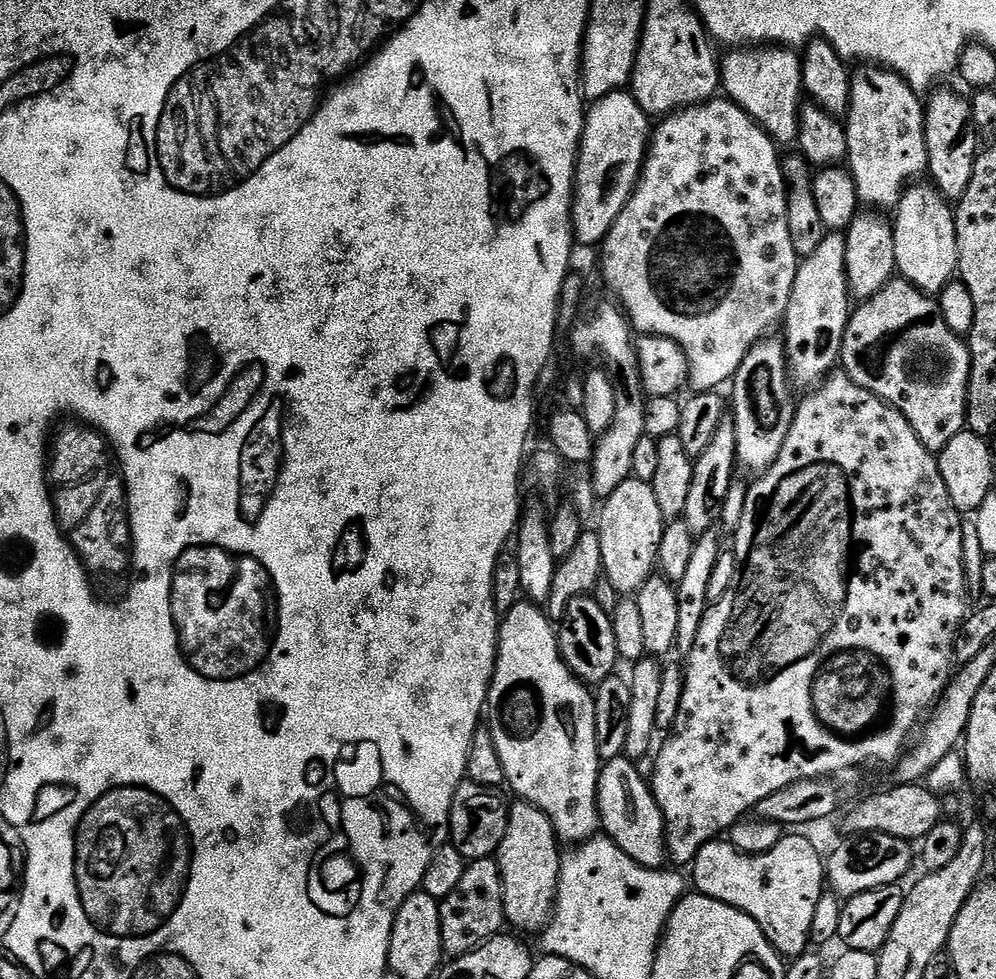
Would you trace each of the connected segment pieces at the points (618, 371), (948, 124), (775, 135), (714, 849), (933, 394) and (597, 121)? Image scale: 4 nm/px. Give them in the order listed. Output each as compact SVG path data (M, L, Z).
M615 303L612 304L598 305L593 316L588 316L585 320L577 319L570 328L573 350L580 356L592 356L597 352L604 359L603 371L607 372L614 382L616 391L616 413L612 425L603 436L595 441L592 450L590 483L596 498L614 494L614 490L618 490L622 482L629 480L634 466L634 449L645 436L644 402L646 397L638 370L634 329L623 311Z
M936 90L927 97L924 110L924 129L926 130L926 150L928 151L927 175L937 192L949 202L958 202L970 186L974 174L978 147L978 133L972 121L972 105L956 92Z
M756 46L751 50L732 50L728 57L723 57L722 63L720 64L720 82L722 85L722 92L727 99L733 100L742 110L746 110L746 114L750 114L750 118L754 118L756 123L776 141L777 145L789 146L795 145L796 139L798 138L798 122L800 121L800 106L802 103L802 93L804 91L804 83L802 82L802 70L800 69L800 56L791 48L783 46Z
M785 834L766 854L747 856L740 852L727 839L717 838L710 841L702 850L698 850L696 859L690 865L690 880L696 883L695 891L702 896L709 896L723 904L734 906L740 912L744 912L754 922L758 922L760 929L766 934L766 938L776 947L776 951L785 958L795 958L809 951L812 940L812 927L814 926L814 910L818 902L826 894L826 864L820 860L820 852L804 836L792 836Z
M889 280L882 290L878 290L878 294L851 309L840 351L840 364L855 384L870 390L870 394L882 398L890 407L897 408L906 422L914 426L914 434L918 434L918 438L934 454L939 454L950 438L965 431L968 379L972 369L968 345L961 336L954 334L954 330L950 330L950 326L946 326L939 303L908 280Z
M621 90L606 94L606 98L595 101L587 109L584 133L580 139L580 153L576 156L576 185L572 188L572 235L577 245L603 245L618 214L622 214L626 202L630 202L632 191L640 180L640 171L644 168L644 157L648 155L649 143L650 117L644 113L642 106L638 106L631 91Z

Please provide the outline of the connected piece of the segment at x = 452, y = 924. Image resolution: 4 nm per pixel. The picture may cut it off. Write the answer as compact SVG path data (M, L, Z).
M495 859L473 860L468 864L462 882L458 882L454 894L439 901L442 922L442 946L449 957L465 956L474 948L479 948L485 940L492 939L505 927L504 895L500 867Z

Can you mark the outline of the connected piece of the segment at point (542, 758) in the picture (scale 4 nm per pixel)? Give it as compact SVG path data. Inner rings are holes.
M517 602L500 620L500 641L496 651L496 669L488 691L486 727L498 746L507 787L517 792L521 801L538 806L550 818L557 837L575 846L591 840L600 828L596 795L602 761L596 745L593 689L578 679L560 653L560 637L548 613L539 604Z

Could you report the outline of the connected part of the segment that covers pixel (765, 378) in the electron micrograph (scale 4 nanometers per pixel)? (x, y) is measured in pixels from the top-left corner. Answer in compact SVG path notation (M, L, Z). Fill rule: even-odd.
M783 339L759 340L742 358L735 376L730 381L730 418L736 435L736 462L741 469L762 474L778 458L786 434L790 434L796 413L792 391L794 385L788 375L788 355Z

